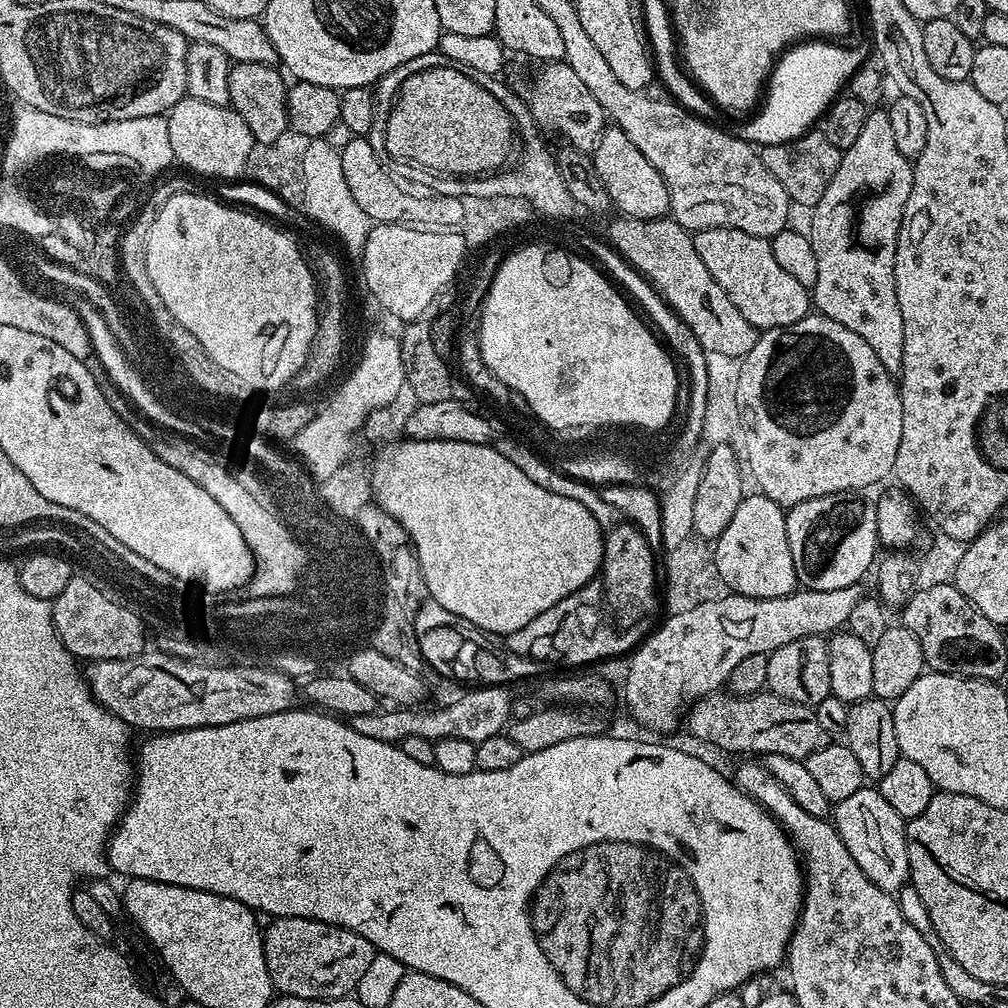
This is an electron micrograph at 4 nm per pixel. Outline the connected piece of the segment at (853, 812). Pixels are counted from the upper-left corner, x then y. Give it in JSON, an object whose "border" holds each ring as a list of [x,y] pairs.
{"border":[[[865,786],[859,788],[855,794],[850,794],[842,803],[835,805],[834,823],[836,832],[846,842],[846,850],[850,850],[850,858],[862,866],[862,874],[874,882],[882,890],[893,894],[909,883],[908,871],[910,862],[906,854],[906,838],[904,817],[882,798],[879,787]]]}

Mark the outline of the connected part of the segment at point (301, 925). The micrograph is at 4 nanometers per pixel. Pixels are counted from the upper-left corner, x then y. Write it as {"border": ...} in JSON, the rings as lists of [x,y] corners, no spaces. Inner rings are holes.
{"border":[[[282,916],[271,921],[272,924],[263,929],[264,953],[266,954],[266,970],[272,979],[273,989],[280,996],[293,996],[307,1000],[337,1000],[343,996],[352,996],[358,982],[362,982],[362,974],[374,962],[376,949],[362,934],[354,934],[354,930],[339,928],[326,922],[307,920],[297,916]]]}

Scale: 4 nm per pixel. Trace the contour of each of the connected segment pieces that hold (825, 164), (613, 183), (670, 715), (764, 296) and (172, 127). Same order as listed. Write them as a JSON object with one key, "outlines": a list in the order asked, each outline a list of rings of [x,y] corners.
{"outlines":[[[[809,130],[800,137],[790,141],[766,144],[759,149],[762,166],[778,178],[782,190],[786,190],[788,199],[794,203],[815,208],[816,204],[826,194],[826,186],[830,186],[830,178],[834,178],[834,170],[838,170],[838,162],[842,149],[833,146],[819,130]]],[[[615,126],[605,127],[600,140],[594,145],[591,153],[594,175],[600,179],[602,186],[610,194],[613,205],[625,217],[642,220],[658,220],[669,215],[668,191],[666,182],[662,182],[662,174],[646,162],[644,155],[622,134],[622,130]]],[[[860,584],[854,586],[846,586],[846,590],[810,590],[805,588],[786,594],[782,598],[750,598],[749,596],[741,596],[739,594],[729,594],[724,598],[718,598],[717,601],[703,602],[696,605],[692,610],[665,615],[664,625],[656,628],[649,634],[645,640],[639,641],[638,647],[631,653],[629,662],[629,677],[626,679],[626,686],[622,691],[624,704],[628,707],[628,712],[641,724],[644,728],[649,728],[652,732],[672,732],[676,727],[681,727],[682,713],[686,706],[691,706],[696,701],[701,700],[703,696],[708,696],[712,692],[721,691],[727,685],[730,674],[734,670],[734,666],[738,666],[738,662],[742,662],[742,658],[750,658],[750,654],[762,654],[767,656],[769,652],[778,650],[778,646],[786,646],[786,642],[798,642],[798,638],[806,638],[807,636],[823,636],[843,629],[850,618],[850,610],[854,610],[854,606],[858,606],[858,602],[862,599],[862,590]]],[[[708,228],[705,232],[695,233],[692,241],[698,258],[702,258],[714,282],[726,290],[730,302],[738,306],[738,314],[742,314],[750,326],[758,330],[785,328],[809,315],[809,289],[778,266],[768,240],[733,228]]],[[[185,96],[172,107],[166,119],[171,149],[179,163],[198,174],[226,182],[239,179],[245,173],[255,140],[245,120],[231,107]]]]}

